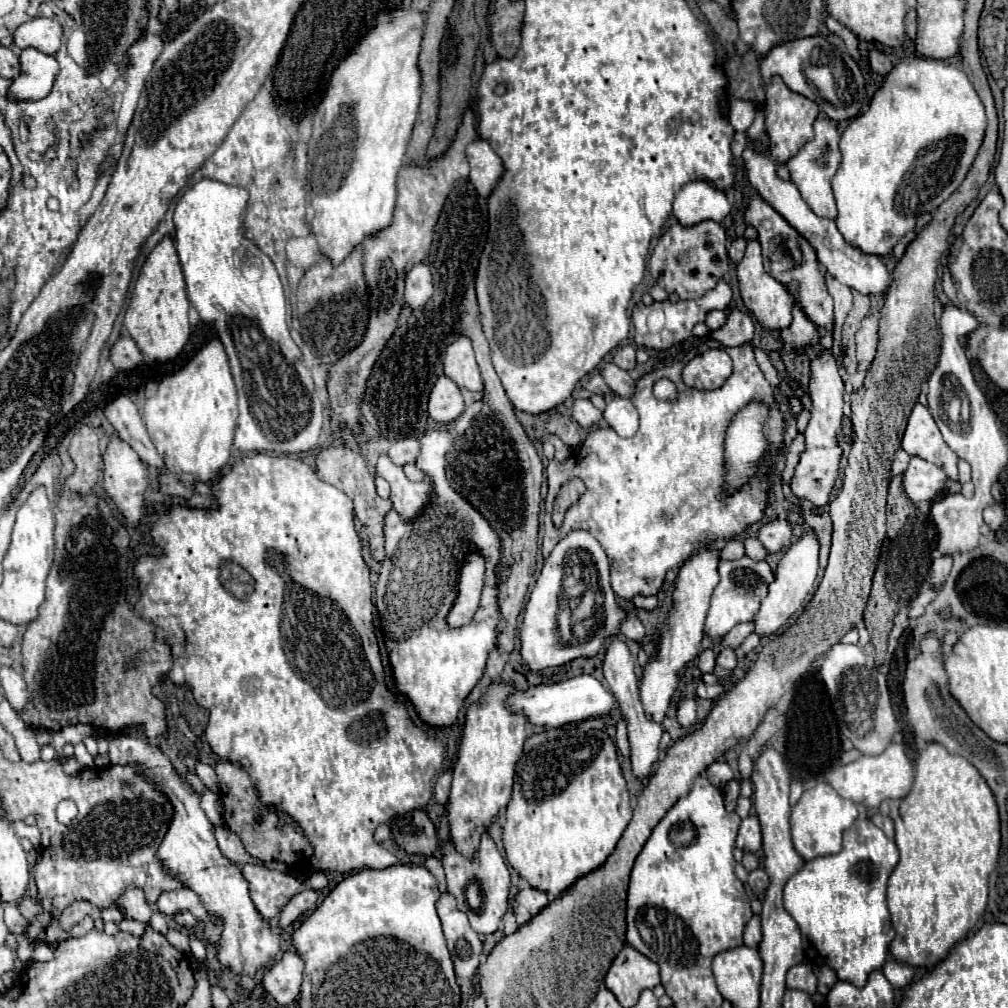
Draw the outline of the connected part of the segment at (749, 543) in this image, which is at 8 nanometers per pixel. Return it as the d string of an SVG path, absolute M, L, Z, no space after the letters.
M756 537L754 539L746 539L744 545L746 545L746 555L756 559L756 561L762 561L762 559L766 559L770 555L770 553L766 553L766 547L760 543L760 539L756 539Z

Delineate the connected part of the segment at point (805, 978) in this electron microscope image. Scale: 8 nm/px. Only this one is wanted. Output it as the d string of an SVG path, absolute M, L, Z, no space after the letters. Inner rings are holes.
M804 963L794 965L786 974L786 987L788 989L800 989L800 991L814 995L816 985L818 985L818 979L816 979L810 965L804 965Z

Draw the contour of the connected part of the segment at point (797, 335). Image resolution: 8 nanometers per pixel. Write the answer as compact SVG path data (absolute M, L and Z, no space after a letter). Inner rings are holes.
M794 303L793 307L792 325L788 329L782 329L780 333L784 339L784 351L806 347L818 341L818 329L806 319L806 315L798 309L797 303Z

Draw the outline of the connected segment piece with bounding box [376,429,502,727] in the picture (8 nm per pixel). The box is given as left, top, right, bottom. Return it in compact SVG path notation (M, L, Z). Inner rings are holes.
M446 429L428 431L422 439L422 453L416 461L416 465L434 481L434 501L418 521L406 525L398 517L398 513L390 511L384 519L384 547L386 547L386 559L380 565L380 579L376 583L376 609L380 619L380 629L384 635L384 645L390 657L390 667L394 675L394 685L400 693L404 693L410 703L414 705L418 717L430 725L430 727L452 727L458 721L460 707L464 699L470 695L470 691L476 687L476 683L482 679L488 651L494 647L496 641L496 623L498 623L498 589L494 583L494 565L502 559L500 553L500 541L498 535L486 525L486 519L446 481L444 473L444 457L446 451L452 447L452 435ZM478 549L486 557L486 587L482 591L480 607L472 619L470 625L462 629L450 629L446 625L446 613L450 611L450 605L456 597L456 575L462 565L462 557L470 551Z

